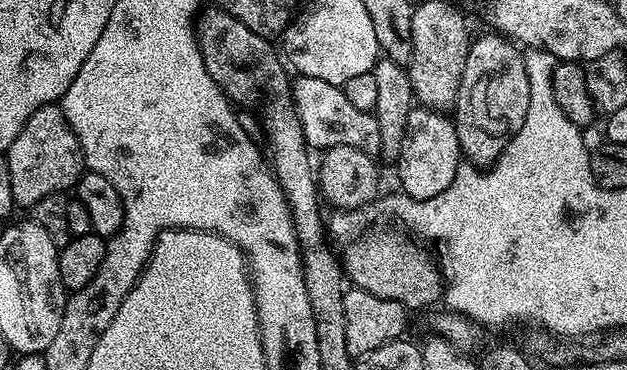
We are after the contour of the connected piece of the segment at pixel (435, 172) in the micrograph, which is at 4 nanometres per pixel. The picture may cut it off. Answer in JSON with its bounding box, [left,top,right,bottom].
[395,106,462,201]

